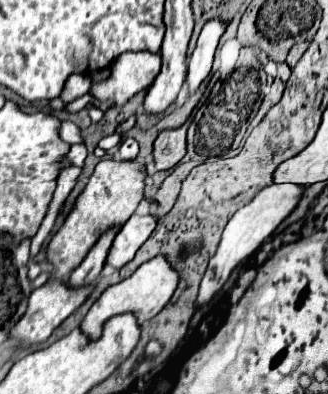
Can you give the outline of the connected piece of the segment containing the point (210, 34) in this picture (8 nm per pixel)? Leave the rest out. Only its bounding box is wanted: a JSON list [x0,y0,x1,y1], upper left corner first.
[186,18,226,94]

